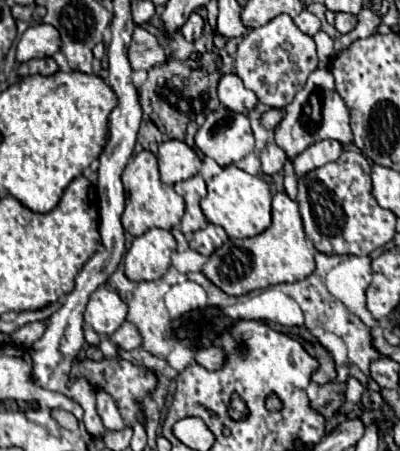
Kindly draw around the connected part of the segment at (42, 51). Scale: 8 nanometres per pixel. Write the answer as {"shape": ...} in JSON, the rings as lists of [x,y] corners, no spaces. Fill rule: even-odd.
{"shape":[[[36,24],[22,34],[16,50],[16,62],[24,64],[32,58],[54,56],[58,50],[60,50],[58,30],[50,24]]]}

